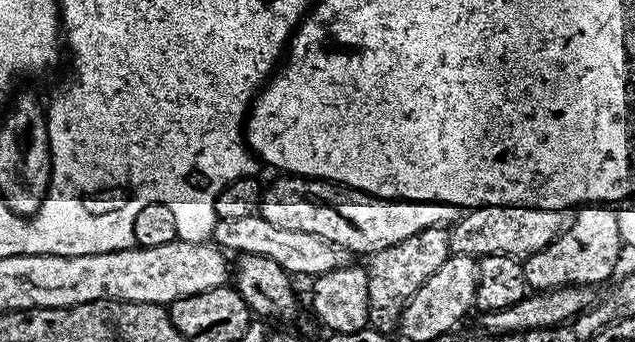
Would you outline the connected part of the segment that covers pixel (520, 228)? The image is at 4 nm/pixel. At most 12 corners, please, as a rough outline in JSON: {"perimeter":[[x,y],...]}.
{"perimeter":[[475,206],[450,253],[525,260],[562,233],[563,211]]}

